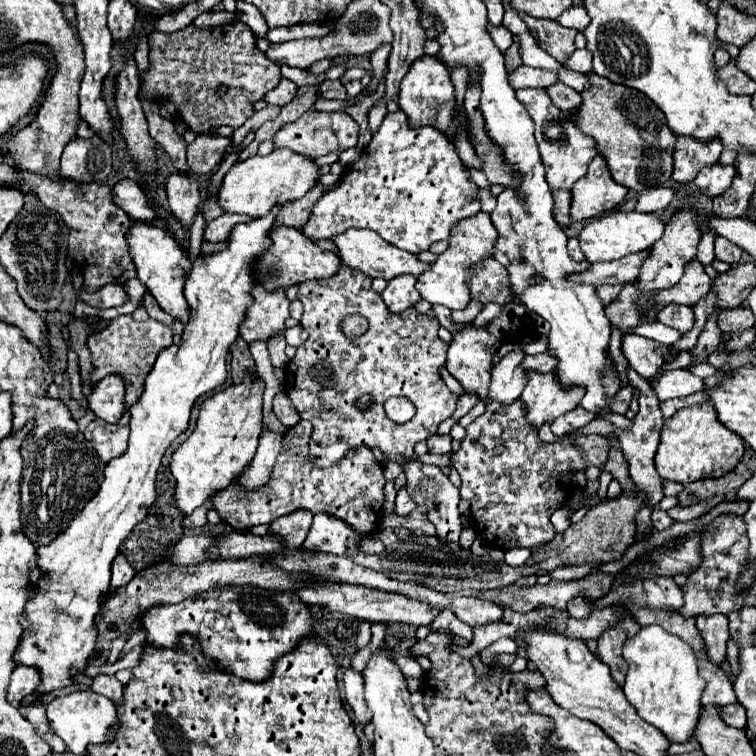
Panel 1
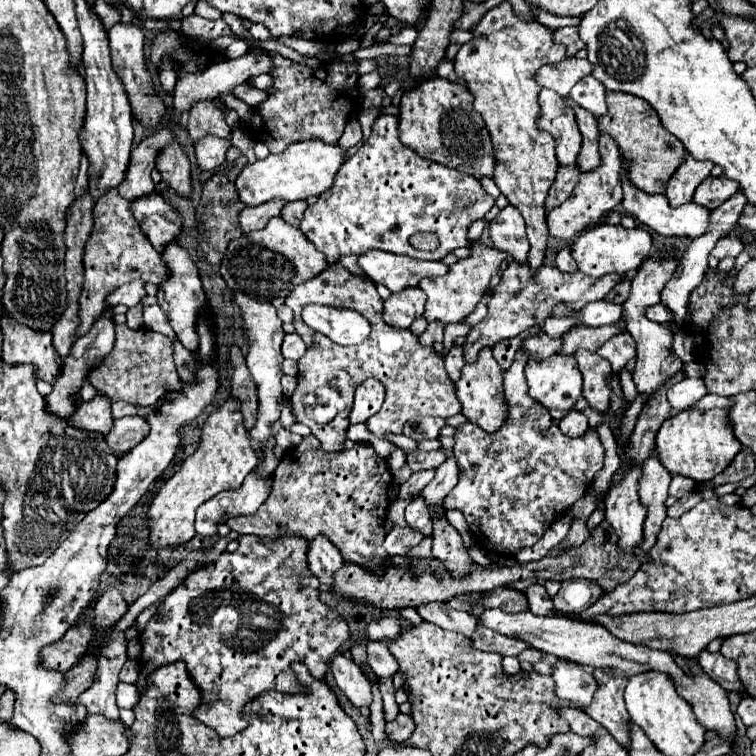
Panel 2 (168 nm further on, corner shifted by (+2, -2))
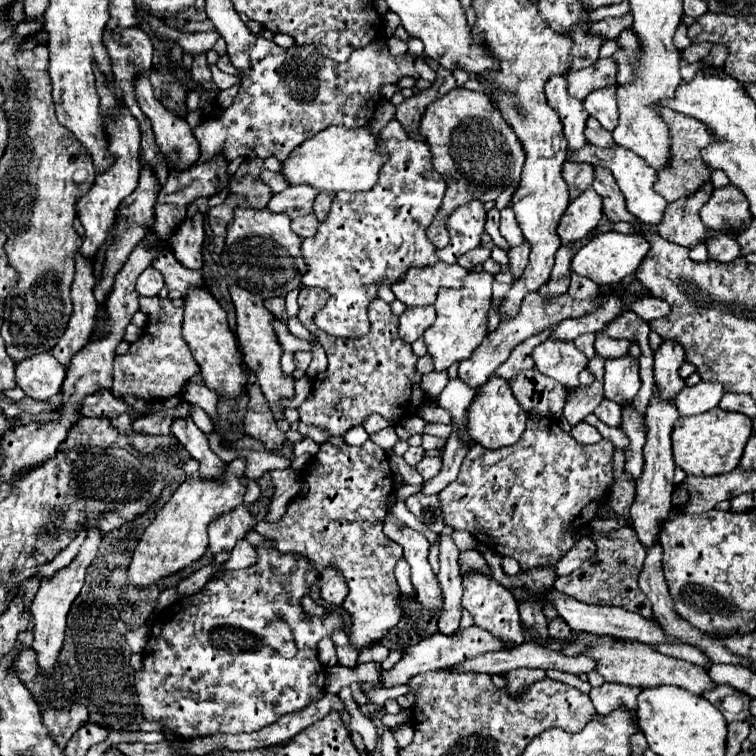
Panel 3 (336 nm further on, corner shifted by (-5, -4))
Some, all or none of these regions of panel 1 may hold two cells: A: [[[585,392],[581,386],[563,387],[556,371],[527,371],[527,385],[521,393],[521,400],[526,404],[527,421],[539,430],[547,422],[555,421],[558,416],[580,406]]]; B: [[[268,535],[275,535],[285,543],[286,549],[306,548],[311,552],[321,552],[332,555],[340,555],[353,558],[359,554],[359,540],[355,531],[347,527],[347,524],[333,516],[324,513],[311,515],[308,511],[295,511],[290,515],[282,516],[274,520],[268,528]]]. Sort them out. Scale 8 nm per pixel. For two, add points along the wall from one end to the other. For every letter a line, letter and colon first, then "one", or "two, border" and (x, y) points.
A: one
B: two, border (314, 515), (308, 531), (302, 546)

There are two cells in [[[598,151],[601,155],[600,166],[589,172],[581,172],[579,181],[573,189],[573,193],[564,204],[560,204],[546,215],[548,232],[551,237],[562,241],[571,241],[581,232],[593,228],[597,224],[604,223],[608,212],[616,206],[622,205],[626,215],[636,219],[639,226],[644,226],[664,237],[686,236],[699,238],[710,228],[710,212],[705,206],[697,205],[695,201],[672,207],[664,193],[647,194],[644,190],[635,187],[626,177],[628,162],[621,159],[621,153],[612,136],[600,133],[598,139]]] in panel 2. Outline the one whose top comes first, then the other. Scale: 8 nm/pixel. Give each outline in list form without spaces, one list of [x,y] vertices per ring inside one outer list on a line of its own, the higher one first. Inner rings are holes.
[[[600,133],[598,151],[601,155],[600,166],[589,172],[581,172],[573,193],[569,195],[565,203],[560,204],[546,215],[548,232],[551,237],[562,241],[574,240],[581,232],[604,223],[608,212],[613,211],[616,206],[622,205],[623,189],[620,178],[622,159],[617,143],[612,136]]]
[[[622,161],[621,183],[623,189],[622,209],[626,215],[631,215],[636,219],[639,226],[644,226],[664,237],[686,236],[688,238],[699,238],[710,228],[710,212],[705,206],[697,205],[695,201],[686,202],[686,204],[672,207],[664,193],[647,194],[644,190],[635,187],[626,177],[628,162]]]

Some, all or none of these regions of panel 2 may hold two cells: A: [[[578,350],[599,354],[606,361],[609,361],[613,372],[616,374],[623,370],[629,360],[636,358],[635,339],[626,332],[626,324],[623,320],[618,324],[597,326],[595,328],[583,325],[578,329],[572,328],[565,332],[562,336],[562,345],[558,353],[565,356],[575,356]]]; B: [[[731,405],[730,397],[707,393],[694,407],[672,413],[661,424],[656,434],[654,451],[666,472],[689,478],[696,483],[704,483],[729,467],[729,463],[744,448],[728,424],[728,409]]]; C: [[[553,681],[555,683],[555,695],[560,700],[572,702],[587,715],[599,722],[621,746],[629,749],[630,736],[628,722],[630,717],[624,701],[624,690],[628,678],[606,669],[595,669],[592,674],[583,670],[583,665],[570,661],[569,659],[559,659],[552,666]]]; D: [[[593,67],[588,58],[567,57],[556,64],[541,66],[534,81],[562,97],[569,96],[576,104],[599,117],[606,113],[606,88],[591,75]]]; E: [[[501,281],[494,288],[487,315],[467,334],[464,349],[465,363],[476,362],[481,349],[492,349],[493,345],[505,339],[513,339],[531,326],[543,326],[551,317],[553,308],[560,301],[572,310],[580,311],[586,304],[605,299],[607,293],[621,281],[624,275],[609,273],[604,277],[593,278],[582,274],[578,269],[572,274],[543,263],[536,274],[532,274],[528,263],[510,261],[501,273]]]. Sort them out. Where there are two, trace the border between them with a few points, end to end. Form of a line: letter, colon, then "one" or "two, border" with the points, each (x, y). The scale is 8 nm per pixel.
A: two, border (625, 331), (620, 331), (611, 336), (596, 350), (597, 352)
B: two, border (693, 408), (704, 410), (712, 407), (723, 407), (727, 409)
C: two, border (592, 672), (597, 687), (586, 710)
D: two, border (590, 75), (585, 75), (571, 89), (568, 95)
E: one

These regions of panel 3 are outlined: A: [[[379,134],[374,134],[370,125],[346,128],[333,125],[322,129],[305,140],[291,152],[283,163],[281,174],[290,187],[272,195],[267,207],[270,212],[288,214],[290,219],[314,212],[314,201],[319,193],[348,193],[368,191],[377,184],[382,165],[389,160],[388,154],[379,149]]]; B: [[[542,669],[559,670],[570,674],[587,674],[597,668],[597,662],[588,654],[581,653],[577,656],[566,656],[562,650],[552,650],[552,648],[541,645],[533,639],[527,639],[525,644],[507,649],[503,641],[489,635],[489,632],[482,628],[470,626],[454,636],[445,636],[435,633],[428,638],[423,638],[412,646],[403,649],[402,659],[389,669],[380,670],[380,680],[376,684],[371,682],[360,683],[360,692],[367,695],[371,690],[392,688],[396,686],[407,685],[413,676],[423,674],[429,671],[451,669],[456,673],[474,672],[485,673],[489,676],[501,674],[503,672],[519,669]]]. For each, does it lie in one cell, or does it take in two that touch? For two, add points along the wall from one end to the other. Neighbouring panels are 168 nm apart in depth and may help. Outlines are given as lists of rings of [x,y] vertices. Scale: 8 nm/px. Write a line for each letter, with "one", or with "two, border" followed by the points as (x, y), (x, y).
A: two, border (290, 186), (298, 183), (308, 184), (318, 193)
B: two, border (505, 648), (490, 650), (467, 657), (454, 663), (449, 668)

